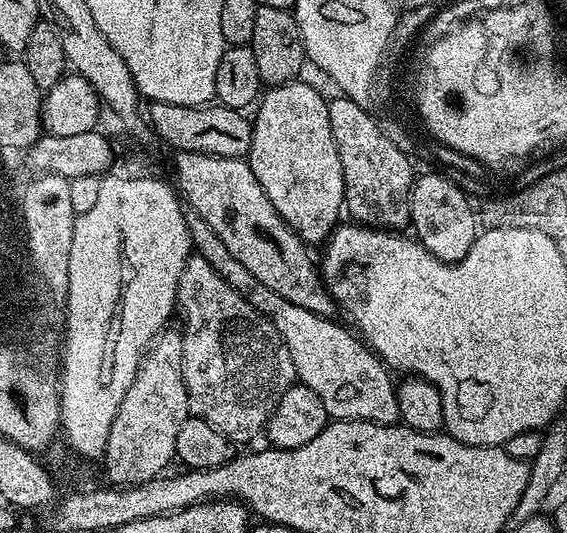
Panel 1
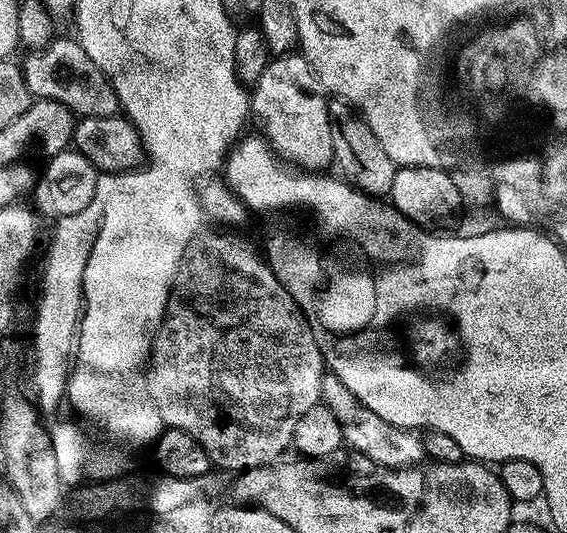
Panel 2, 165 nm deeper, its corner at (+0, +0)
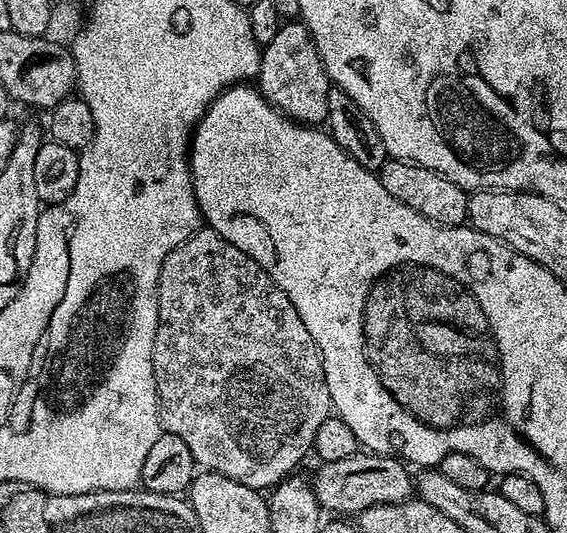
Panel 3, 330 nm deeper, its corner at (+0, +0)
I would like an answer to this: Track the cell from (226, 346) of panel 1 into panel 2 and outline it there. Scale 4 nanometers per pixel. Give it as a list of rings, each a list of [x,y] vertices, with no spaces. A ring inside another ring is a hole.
[[[201,230],[190,242],[190,246],[186,246],[182,262],[178,266],[178,274],[172,283],[172,293],[168,296],[164,321],[160,323],[160,329],[152,339],[152,358],[148,361],[148,389],[165,428],[186,430],[186,434],[190,434],[190,438],[197,440],[202,450],[206,450],[217,469],[228,469],[233,474],[239,474],[248,468],[277,463],[285,455],[283,452],[292,448],[294,430],[298,422],[302,422],[302,414],[321,403],[326,361],[303,310],[294,302],[286,286],[278,282],[267,259],[263,255],[256,256],[255,250],[246,241],[239,240],[236,236],[227,236],[224,233],[227,231],[216,231],[220,232]]]

